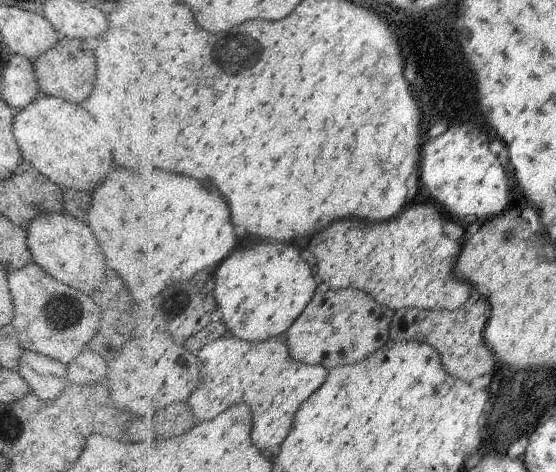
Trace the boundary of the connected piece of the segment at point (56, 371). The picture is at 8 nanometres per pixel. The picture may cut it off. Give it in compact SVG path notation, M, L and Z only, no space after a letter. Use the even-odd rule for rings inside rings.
M24 350L19 360L18 373L30 385L31 392L48 402L57 399L71 385L67 371L68 364L29 350Z

